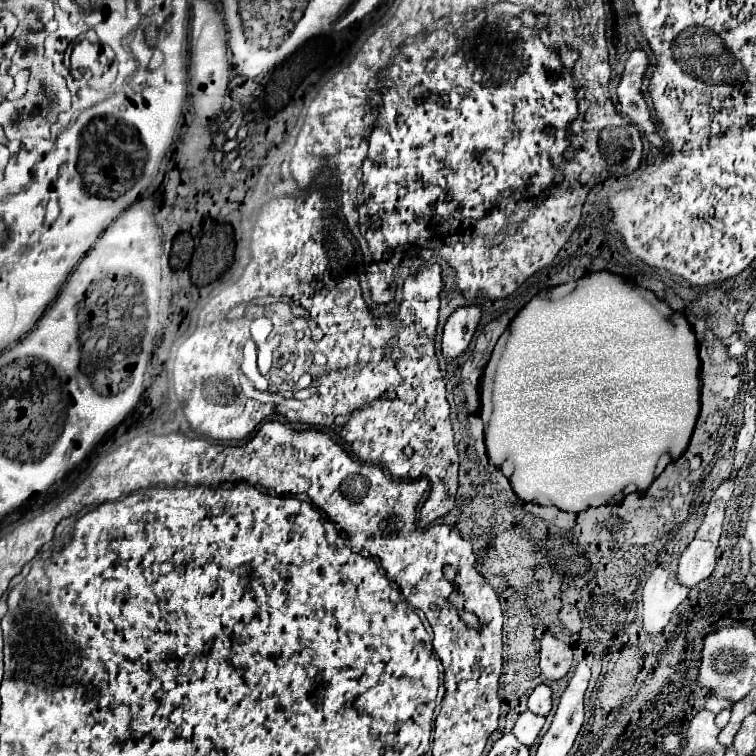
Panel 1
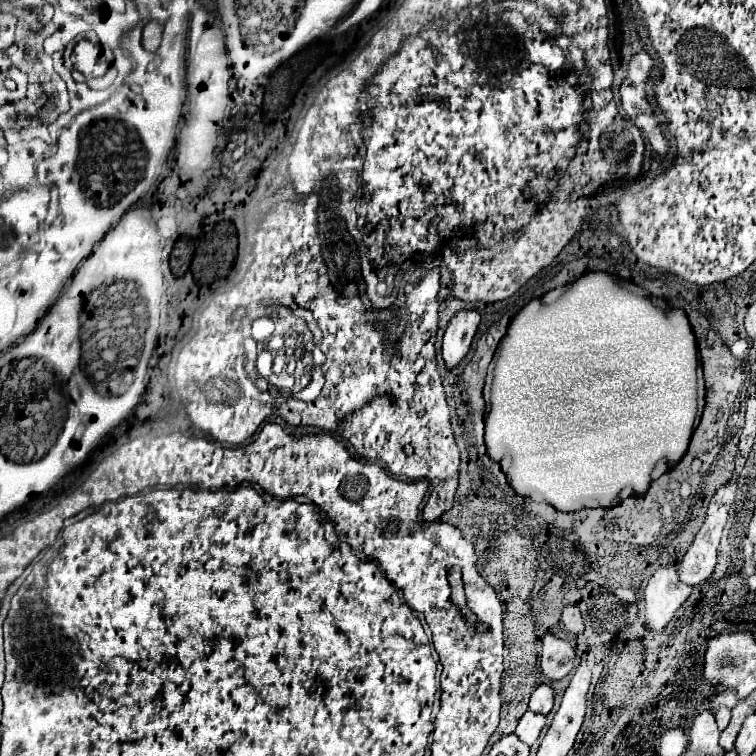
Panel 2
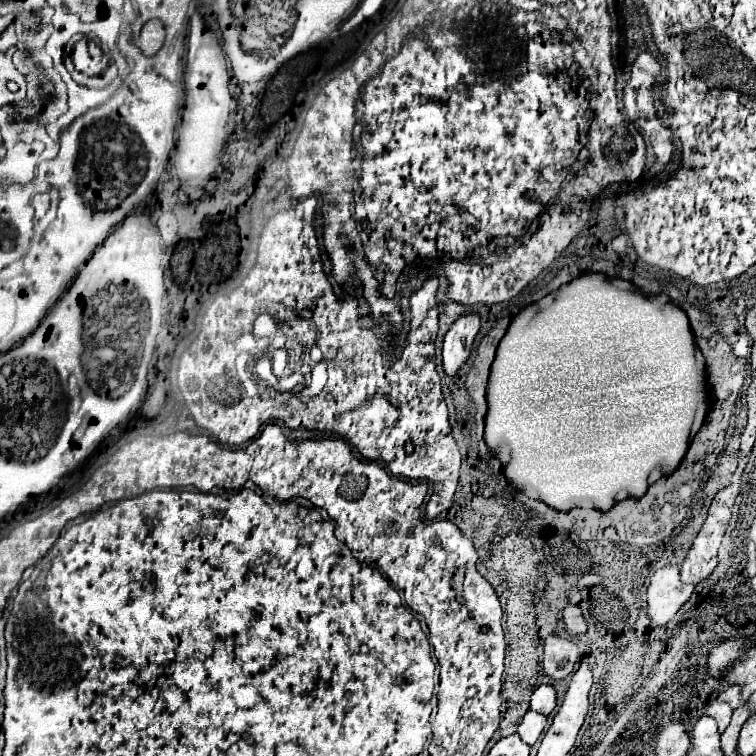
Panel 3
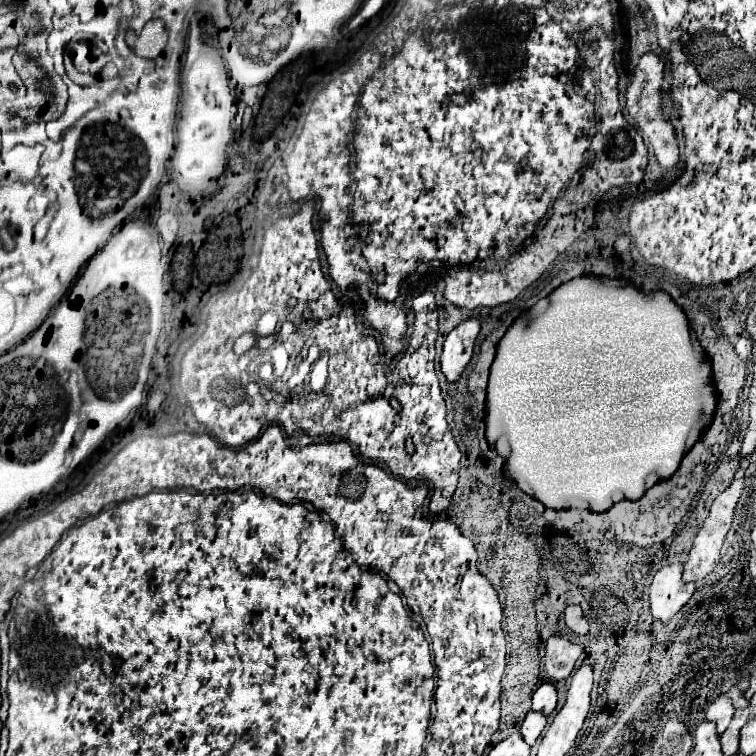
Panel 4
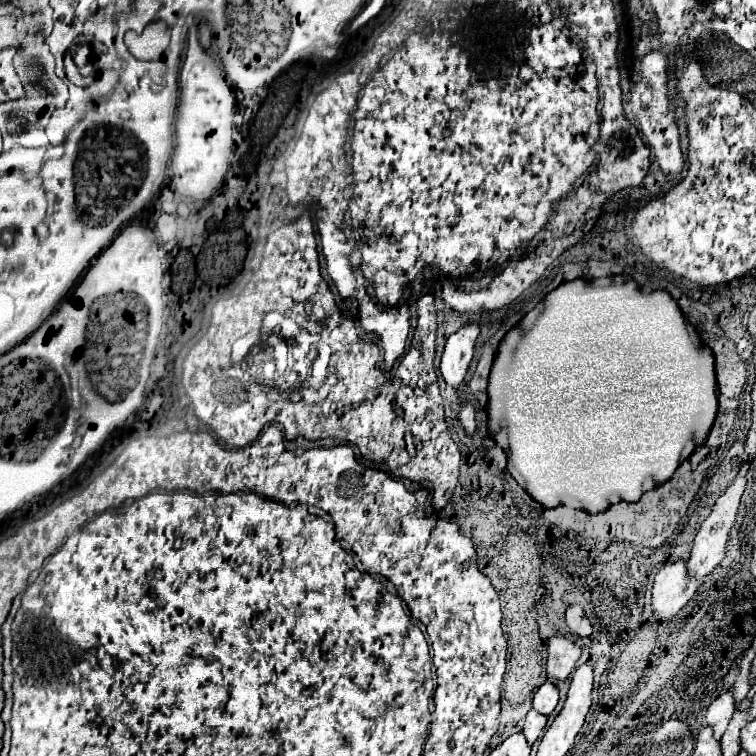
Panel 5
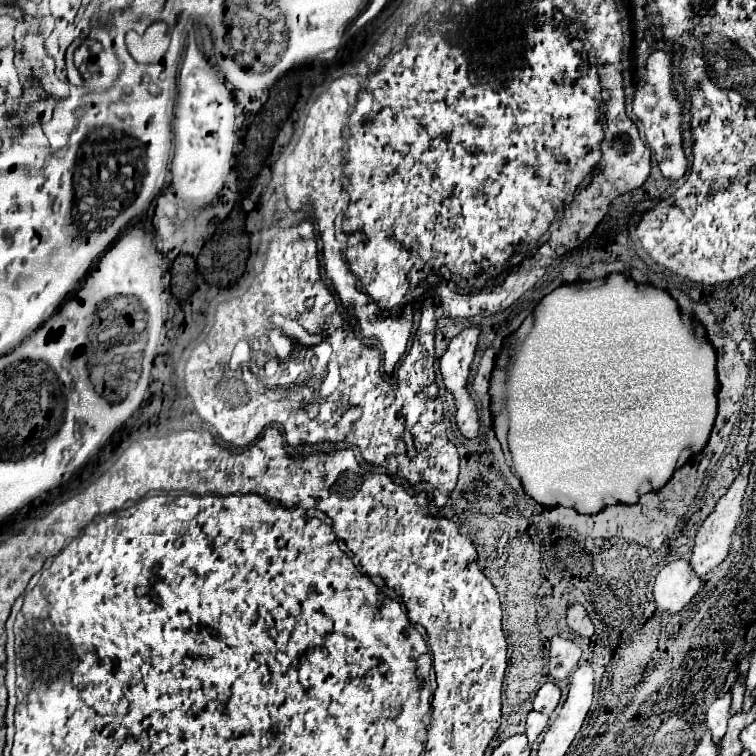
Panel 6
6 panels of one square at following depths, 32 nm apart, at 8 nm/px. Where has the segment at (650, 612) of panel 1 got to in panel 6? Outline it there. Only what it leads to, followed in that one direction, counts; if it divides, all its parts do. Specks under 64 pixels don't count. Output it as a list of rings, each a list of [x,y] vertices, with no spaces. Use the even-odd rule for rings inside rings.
[[[688,560],[666,564],[654,582],[654,602],[658,612],[672,616],[680,612],[700,588],[700,578],[690,570]]]

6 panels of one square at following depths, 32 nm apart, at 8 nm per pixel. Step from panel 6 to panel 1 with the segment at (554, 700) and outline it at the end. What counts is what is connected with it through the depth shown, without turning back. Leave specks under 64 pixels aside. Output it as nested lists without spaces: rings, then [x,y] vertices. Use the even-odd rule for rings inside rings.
[[[538,684],[534,688],[534,692],[530,694],[530,698],[528,698],[528,710],[534,712],[534,714],[546,716],[552,708],[552,698],[550,696],[552,696],[550,688],[546,684]]]

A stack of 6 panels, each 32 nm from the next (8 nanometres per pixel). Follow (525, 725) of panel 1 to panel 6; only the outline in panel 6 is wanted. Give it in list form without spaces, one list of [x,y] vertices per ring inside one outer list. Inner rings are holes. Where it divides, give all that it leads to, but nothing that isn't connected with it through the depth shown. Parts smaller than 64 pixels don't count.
[[[534,710],[528,714],[528,718],[526,718],[526,738],[528,738],[530,744],[538,738],[538,734],[544,730],[546,724],[548,724],[548,716],[534,712]]]

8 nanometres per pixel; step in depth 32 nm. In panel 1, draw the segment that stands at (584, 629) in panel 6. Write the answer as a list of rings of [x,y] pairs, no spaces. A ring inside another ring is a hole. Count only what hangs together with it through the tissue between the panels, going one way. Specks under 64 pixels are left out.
[[[570,604],[562,606],[558,618],[564,624],[564,628],[568,628],[570,632],[578,632],[580,630],[580,616],[578,616],[578,610],[574,606],[570,606]]]

